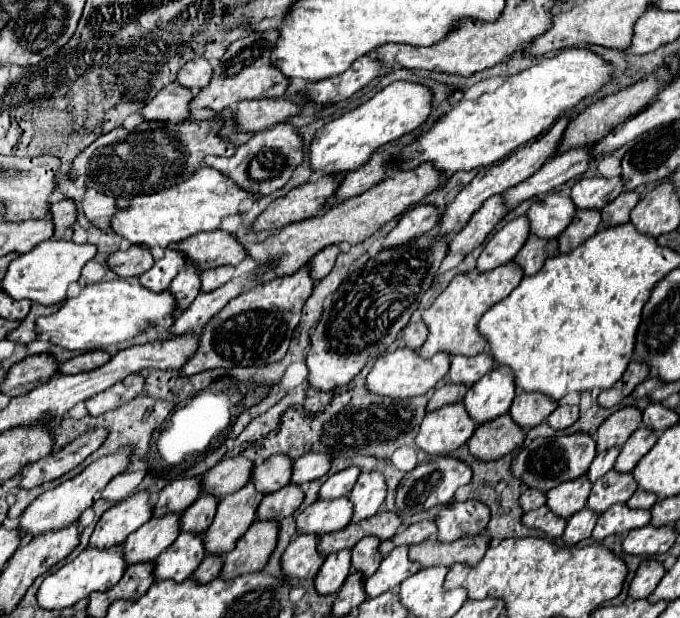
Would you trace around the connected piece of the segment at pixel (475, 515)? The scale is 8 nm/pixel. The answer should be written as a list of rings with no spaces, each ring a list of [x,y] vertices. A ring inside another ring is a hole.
[[[476,500],[450,502],[436,516],[438,542],[454,542],[466,536],[478,536],[490,520],[490,512]]]

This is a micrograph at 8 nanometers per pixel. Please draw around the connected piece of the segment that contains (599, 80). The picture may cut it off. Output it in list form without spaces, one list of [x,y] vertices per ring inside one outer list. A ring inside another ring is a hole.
[[[588,48],[564,50],[554,58],[546,58],[520,74],[510,76],[492,94],[482,94],[476,100],[460,100],[416,142],[404,146],[398,162],[404,164],[412,154],[414,166],[430,160],[446,174],[494,164],[518,146],[536,140],[564,112],[576,108],[584,98],[594,96],[610,82],[614,82],[612,64],[602,56]]]

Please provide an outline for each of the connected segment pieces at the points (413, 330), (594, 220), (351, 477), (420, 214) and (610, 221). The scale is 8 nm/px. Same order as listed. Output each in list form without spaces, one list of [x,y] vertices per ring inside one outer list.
[[[424,322],[408,324],[408,326],[402,330],[402,344],[404,344],[406,348],[410,348],[410,350],[416,352],[416,350],[424,344],[426,336],[428,336],[428,328],[426,328]]]
[[[578,210],[570,226],[558,236],[558,252],[568,254],[578,244],[584,244],[590,236],[596,234],[600,226],[600,212],[598,210]]]
[[[352,466],[352,468],[346,468],[346,470],[342,470],[342,472],[330,476],[330,478],[322,484],[322,488],[320,488],[320,492],[318,492],[318,498],[322,498],[322,500],[334,500],[334,498],[346,496],[346,494],[350,492],[350,488],[356,484],[358,474],[360,474],[360,470]]]
[[[434,206],[410,208],[406,214],[402,214],[402,218],[398,220],[398,226],[384,238],[384,244],[380,250],[408,244],[410,240],[432,230],[436,224],[438,224],[438,214]]]
[[[622,192],[616,200],[606,204],[606,208],[602,208],[602,228],[626,224],[636,204],[638,204],[638,192]]]

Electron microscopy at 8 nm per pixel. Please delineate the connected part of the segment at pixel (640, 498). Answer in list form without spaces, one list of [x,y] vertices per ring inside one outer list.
[[[636,490],[634,492],[634,496],[626,502],[628,504],[628,508],[642,508],[642,510],[650,510],[652,506],[654,506],[654,502],[656,502],[658,498],[654,498],[654,494],[648,494],[648,492],[642,492],[642,490]]]

